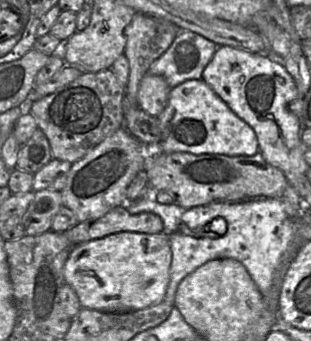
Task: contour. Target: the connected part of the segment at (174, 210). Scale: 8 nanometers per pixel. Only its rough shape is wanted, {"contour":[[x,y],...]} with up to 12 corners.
{"contour":[[154,198],[172,251],[164,300],[204,263],[244,265],[264,297],[295,219],[280,198],[184,208]]}

